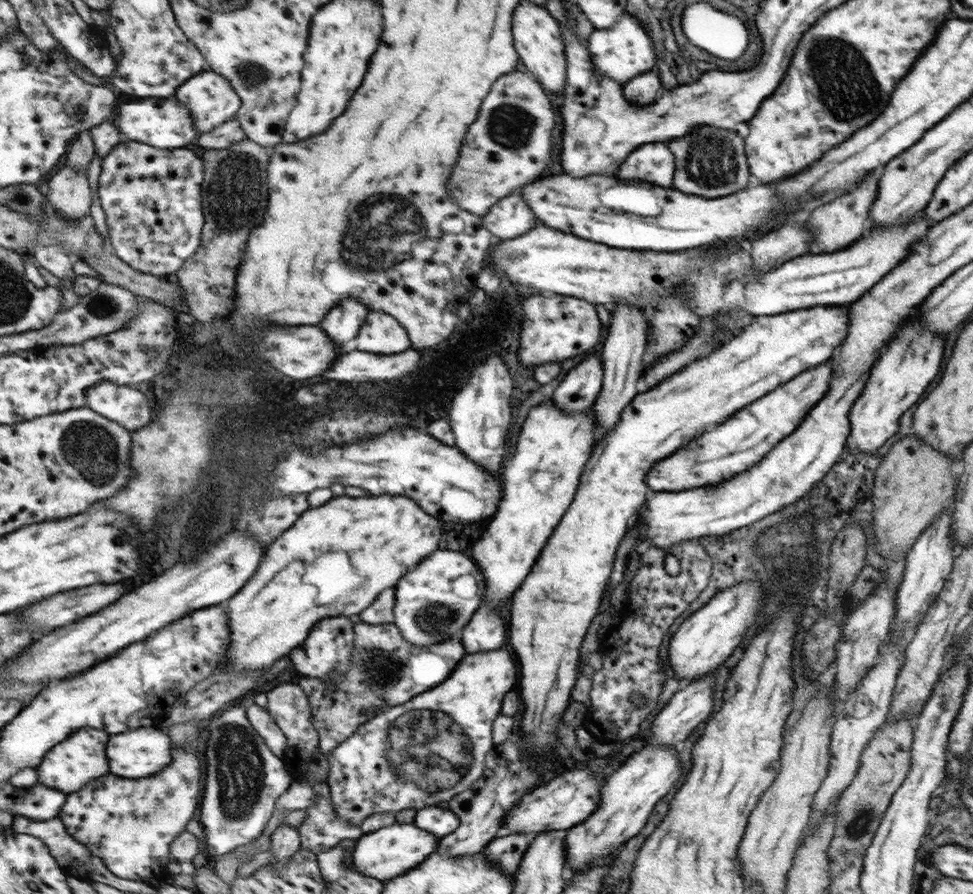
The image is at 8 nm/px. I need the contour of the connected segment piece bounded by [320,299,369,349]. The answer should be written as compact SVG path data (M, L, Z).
M346 299L332 309L320 326L336 341L336 344L349 349L367 319L368 311L367 306L358 299Z

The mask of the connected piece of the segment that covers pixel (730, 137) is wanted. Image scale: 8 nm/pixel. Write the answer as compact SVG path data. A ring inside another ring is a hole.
M702 126L666 143L675 155L677 171L674 176L674 188L680 192L702 197L722 197L734 195L735 192L746 188L750 180L746 164L747 154L744 154L744 140L736 131Z

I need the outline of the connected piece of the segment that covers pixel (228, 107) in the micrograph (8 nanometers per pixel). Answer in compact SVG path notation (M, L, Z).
M214 70L204 71L194 78L191 78L179 88L176 97L180 99L182 104L185 104L192 110L201 135L215 131L224 123L236 118L240 109L243 107L243 97L241 97L240 93L235 89L232 81Z

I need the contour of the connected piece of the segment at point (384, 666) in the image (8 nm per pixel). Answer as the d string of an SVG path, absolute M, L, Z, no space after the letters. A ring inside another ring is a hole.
M362 621L355 624L356 651L353 656L353 667L347 676L338 678L338 682L329 683L324 679L302 676L299 683L310 697L313 708L314 724L321 734L321 750L326 753L334 752L342 743L352 738L360 726L382 711L404 704L416 695L426 692L442 684L455 669L455 666L467 655L460 636L453 636L432 646L416 647L403 636L398 625L392 623L371 625Z

